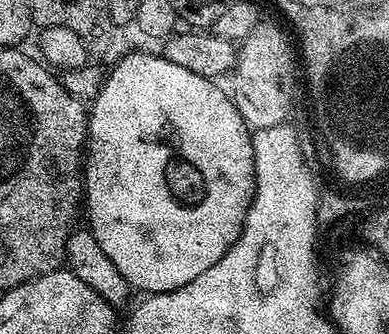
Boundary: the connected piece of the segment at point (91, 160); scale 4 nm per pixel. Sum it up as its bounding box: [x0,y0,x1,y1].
[83,51,255,293]

